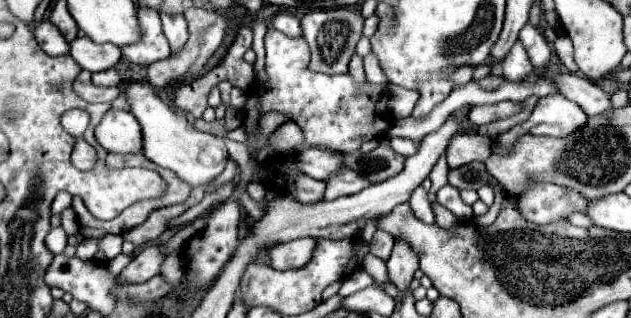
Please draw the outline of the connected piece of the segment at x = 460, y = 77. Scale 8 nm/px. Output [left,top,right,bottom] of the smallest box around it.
[449,66,473,88]

